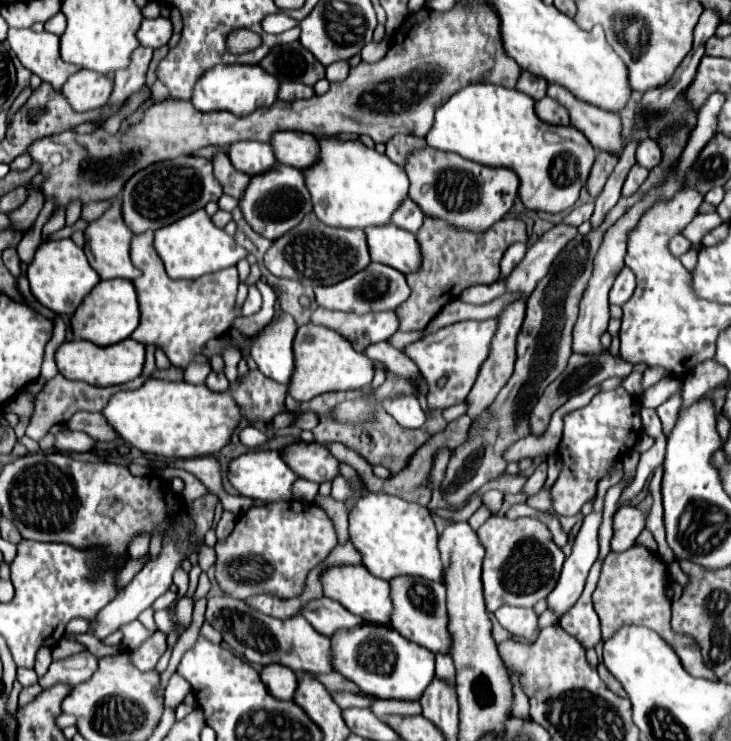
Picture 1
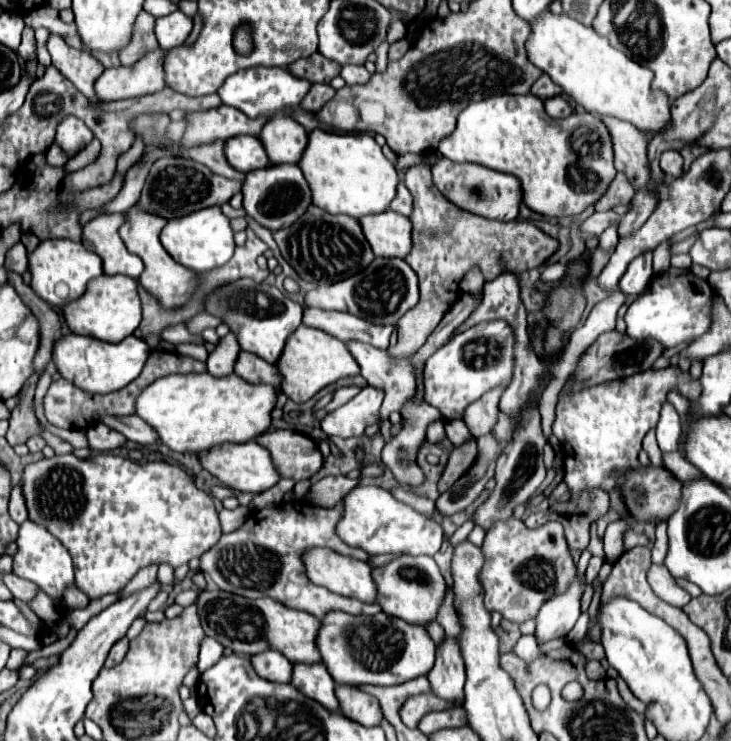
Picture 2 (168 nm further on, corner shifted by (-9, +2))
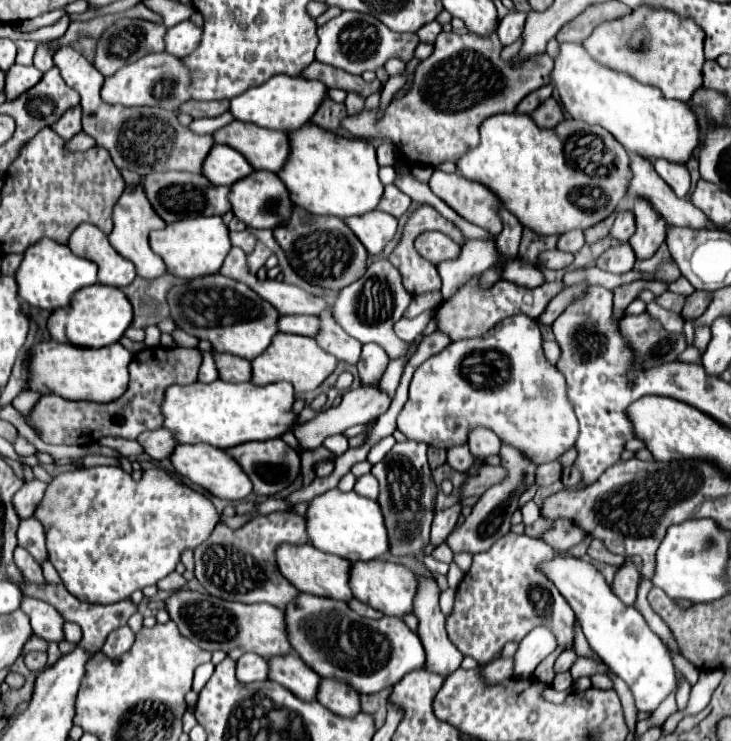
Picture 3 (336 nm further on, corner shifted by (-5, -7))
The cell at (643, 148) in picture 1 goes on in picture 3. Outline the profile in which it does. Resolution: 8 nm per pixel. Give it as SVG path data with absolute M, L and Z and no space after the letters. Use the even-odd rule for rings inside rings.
M654 159L652 161L656 173L672 187L672 191L678 197L686 197L690 191L690 173L684 165L680 163L670 163L666 159Z

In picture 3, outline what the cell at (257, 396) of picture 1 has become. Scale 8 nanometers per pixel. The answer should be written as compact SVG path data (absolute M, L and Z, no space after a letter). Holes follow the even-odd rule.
M214 353L218 369L220 369L220 379L228 383L246 383L252 379L252 365L246 359L238 359L234 355L226 353Z

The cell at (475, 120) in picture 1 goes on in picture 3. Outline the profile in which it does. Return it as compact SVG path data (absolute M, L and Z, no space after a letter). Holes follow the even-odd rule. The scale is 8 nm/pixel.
M498 113L484 119L480 125L480 143L466 151L456 167L464 177L480 181L500 195L504 207L516 215L524 227L540 235L588 229L606 219L626 197L626 175L630 175L626 149L622 149L606 129L576 119L566 119L554 129L540 129L526 113Z

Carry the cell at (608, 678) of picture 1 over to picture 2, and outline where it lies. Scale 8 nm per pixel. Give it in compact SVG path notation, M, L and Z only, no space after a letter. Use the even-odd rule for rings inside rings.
M618 678L618 690L620 690L620 694L622 694L622 698L624 698L624 702L634 710L634 712L638 712L638 714L644 714L644 710L646 710L646 706L644 706L644 702L640 702L632 692L630 692L630 688L626 686L626 682L622 680L622 678Z

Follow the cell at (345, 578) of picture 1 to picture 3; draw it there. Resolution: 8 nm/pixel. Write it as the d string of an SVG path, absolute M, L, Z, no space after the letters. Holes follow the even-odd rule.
M282 545L278 549L278 567L282 575L298 587L302 593L312 593L318 597L328 597L328 599L340 599L340 601L350 601L352 589L350 589L350 567L352 563L348 559L342 559L338 555L322 553L312 545Z

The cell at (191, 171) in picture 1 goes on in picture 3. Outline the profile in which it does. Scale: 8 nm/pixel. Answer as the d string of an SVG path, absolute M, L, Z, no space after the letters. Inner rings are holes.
M150 173L142 179L144 193L154 207L154 211L166 221L174 223L186 217L200 217L200 215L224 215L230 211L230 187L212 185L204 175L194 173Z

